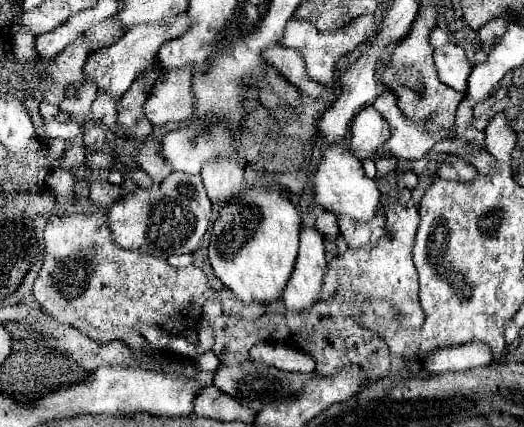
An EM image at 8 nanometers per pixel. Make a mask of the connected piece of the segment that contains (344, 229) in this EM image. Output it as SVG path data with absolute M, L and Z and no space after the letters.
M338 216L340 234L346 238L350 248L372 246L384 234L384 216L376 216L370 222L356 222L346 216Z

